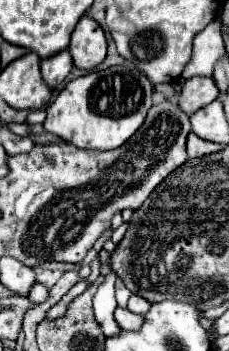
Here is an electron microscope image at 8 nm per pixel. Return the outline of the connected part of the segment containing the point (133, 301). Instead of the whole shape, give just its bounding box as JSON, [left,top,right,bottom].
[128,295,150,315]

